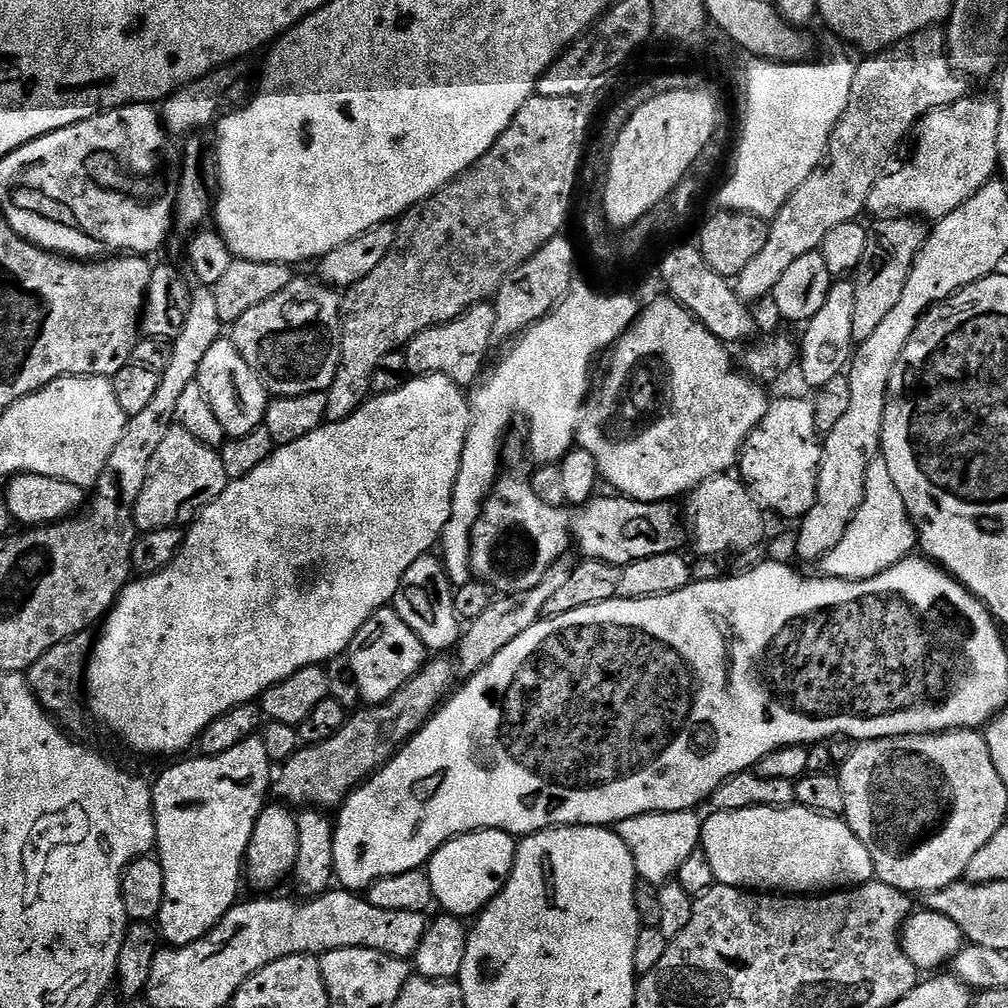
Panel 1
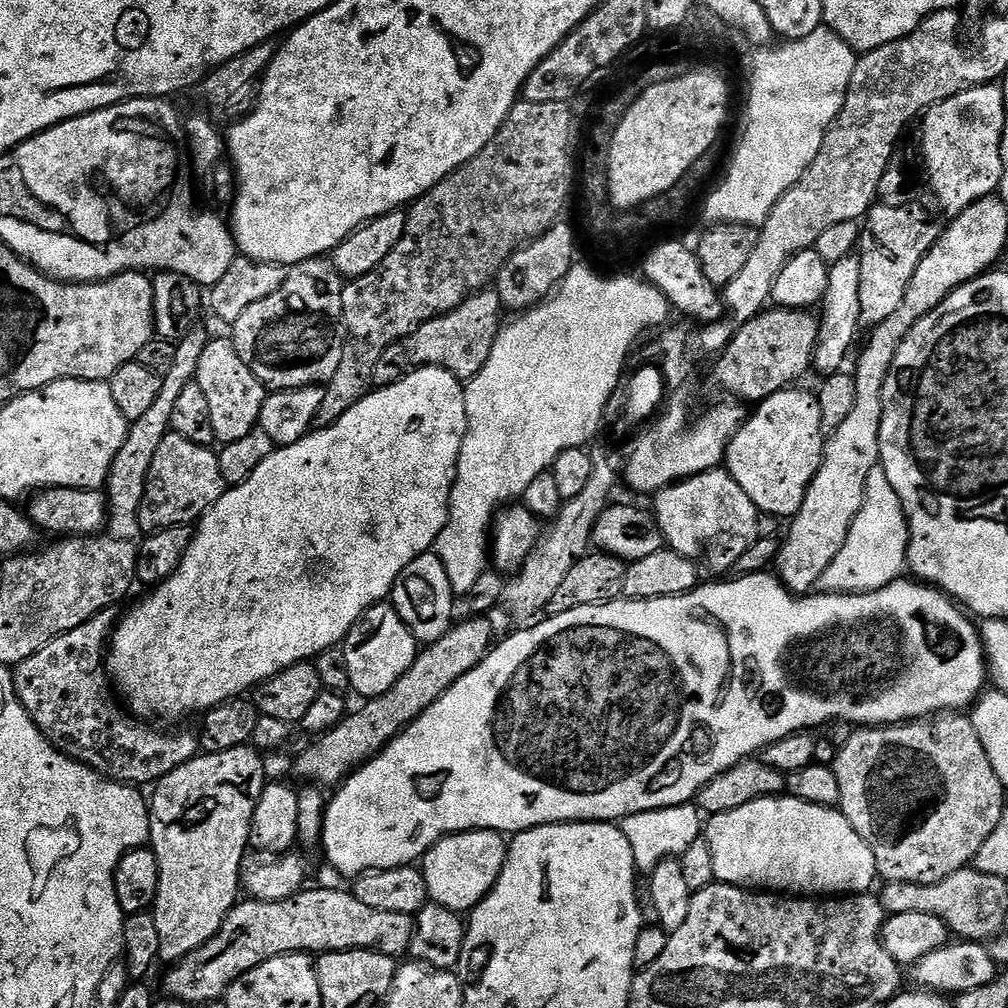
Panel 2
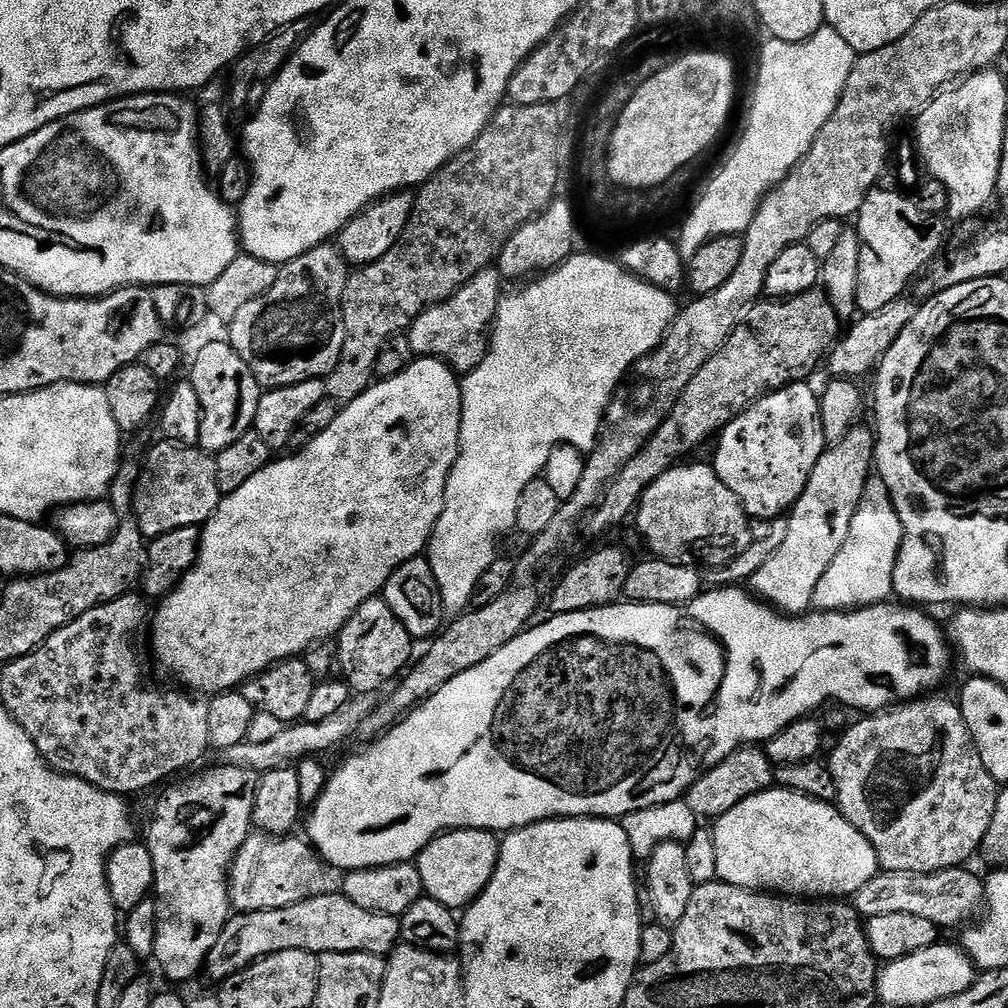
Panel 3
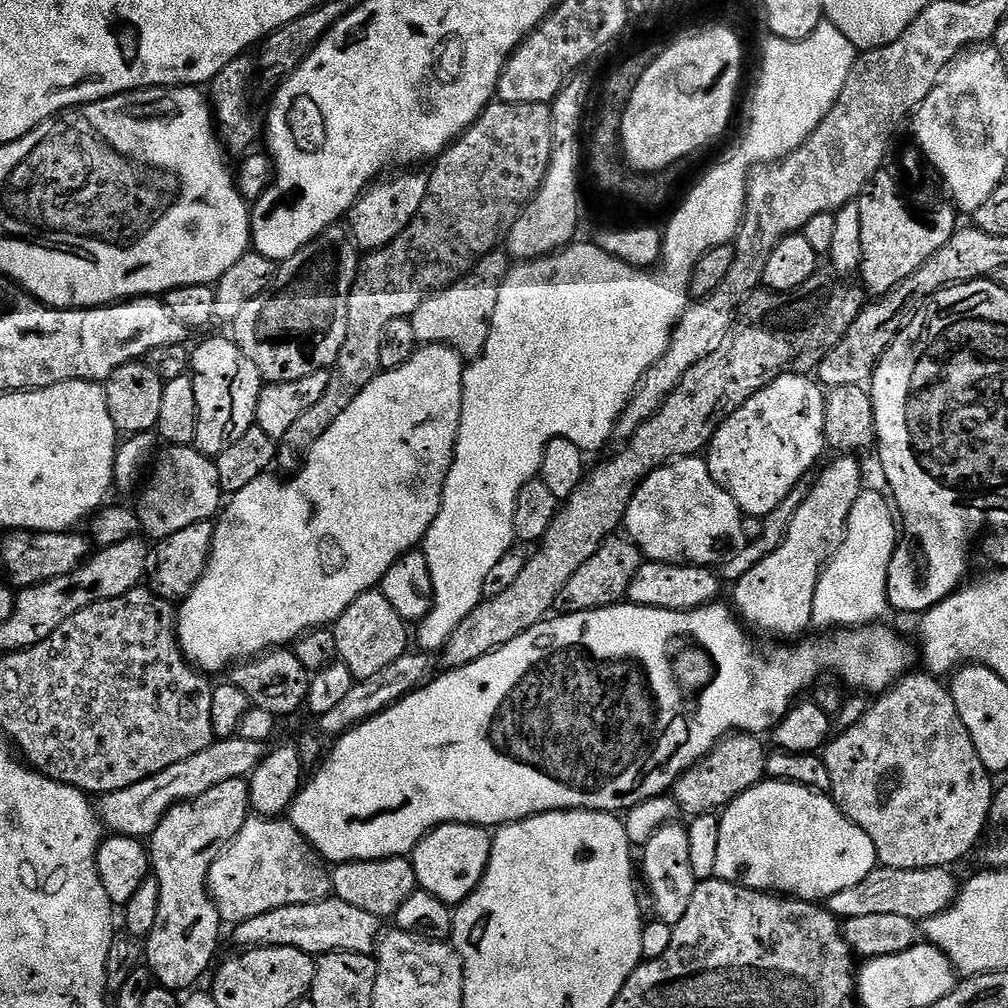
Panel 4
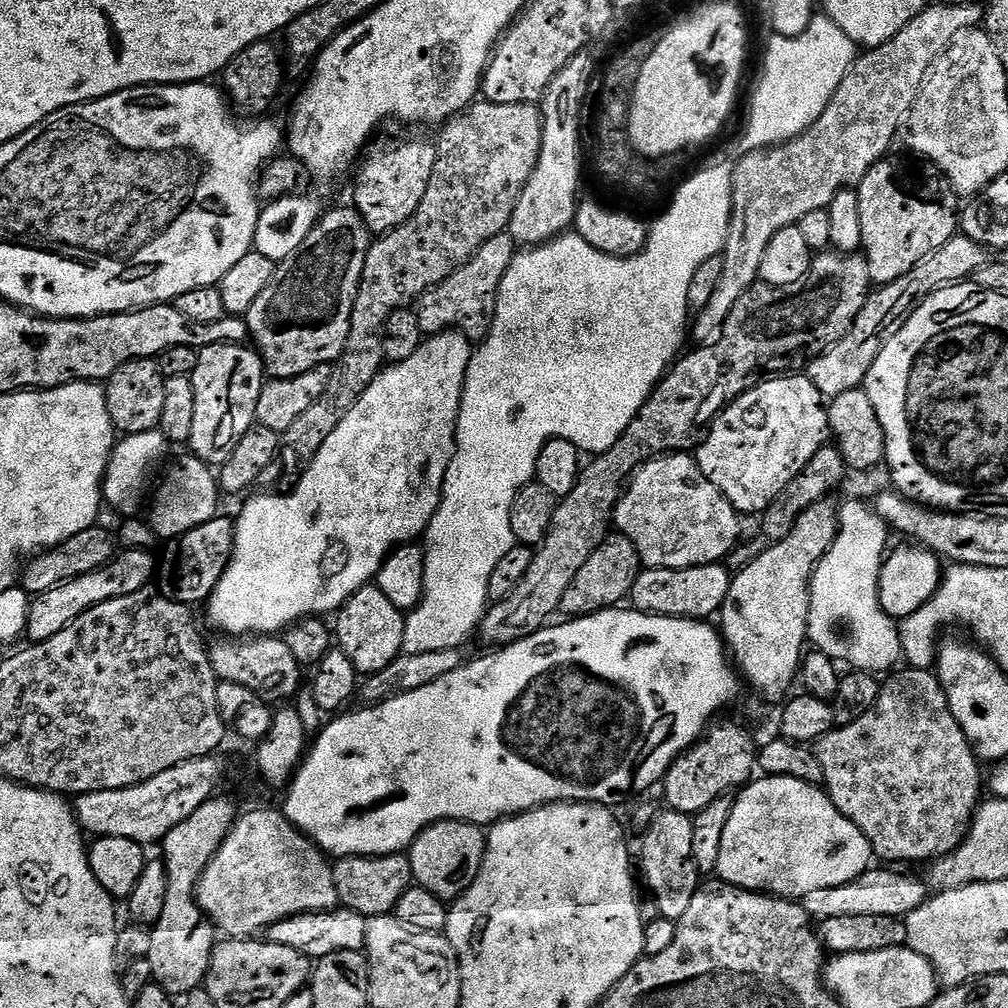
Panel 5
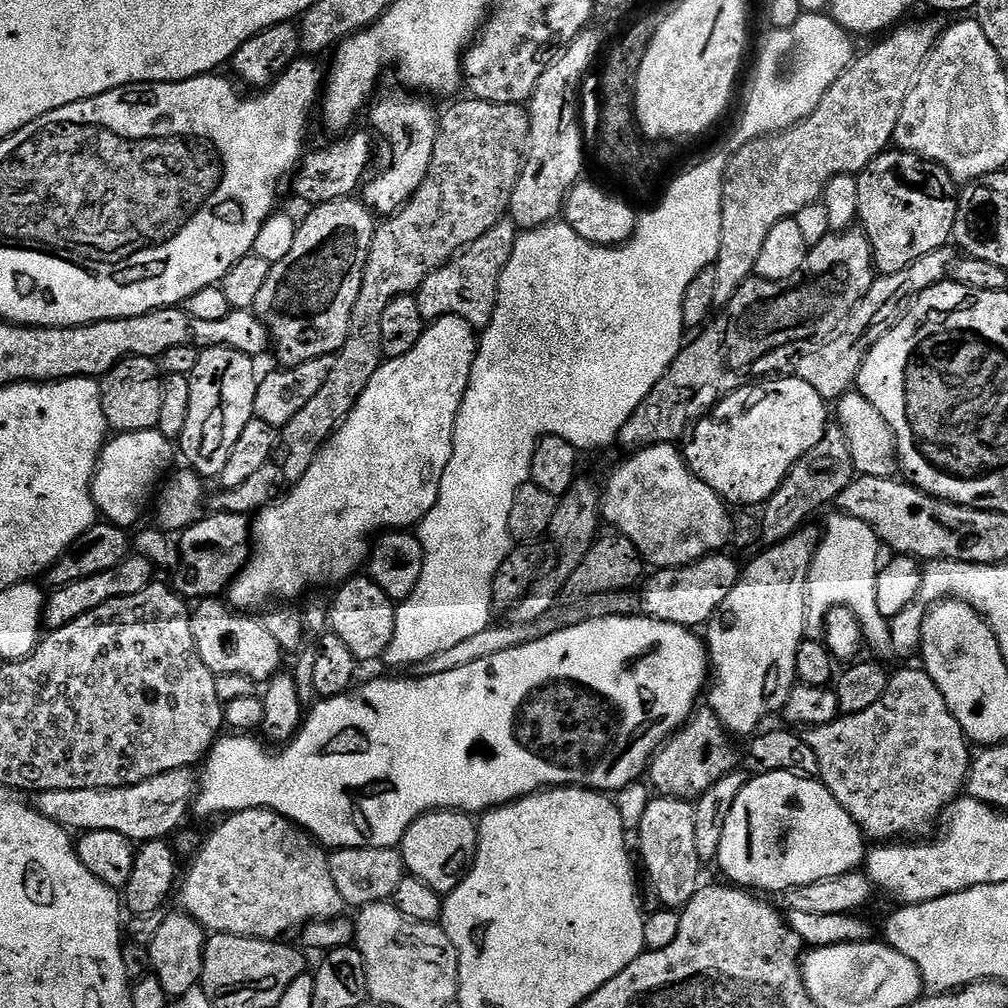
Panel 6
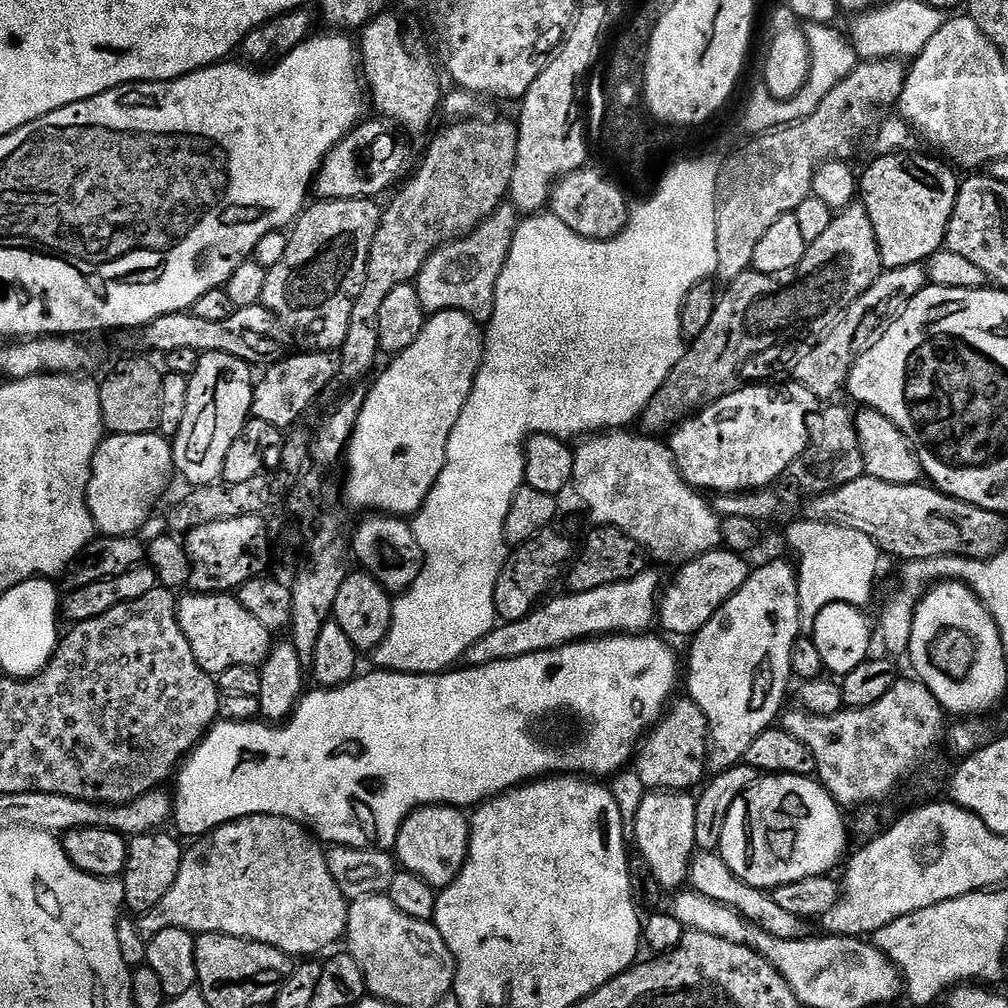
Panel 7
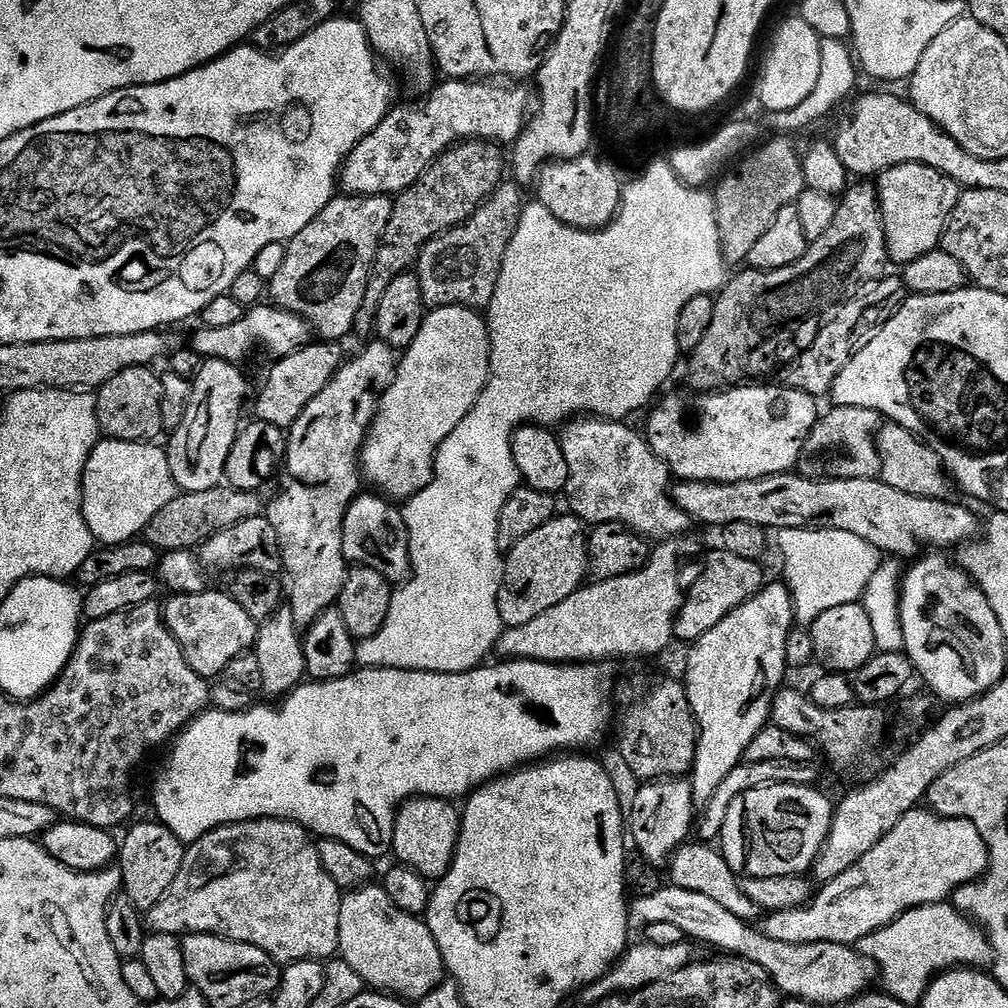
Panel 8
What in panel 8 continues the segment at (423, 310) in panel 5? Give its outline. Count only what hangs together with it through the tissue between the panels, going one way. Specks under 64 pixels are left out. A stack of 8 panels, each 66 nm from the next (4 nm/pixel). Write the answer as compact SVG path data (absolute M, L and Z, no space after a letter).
M501 182L491 198L466 223L435 236L420 249L418 275L422 298L429 309L462 306L487 310L498 286L506 250L526 207L526 199L520 192L523 192L521 185Z

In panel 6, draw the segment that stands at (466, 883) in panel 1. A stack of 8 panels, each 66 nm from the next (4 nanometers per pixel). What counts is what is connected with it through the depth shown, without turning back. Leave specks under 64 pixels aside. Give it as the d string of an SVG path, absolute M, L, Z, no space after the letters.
M437 810L419 816L404 835L398 850L404 856L405 869L417 876L430 890L447 894L453 892L466 878L476 860L480 829L469 813Z

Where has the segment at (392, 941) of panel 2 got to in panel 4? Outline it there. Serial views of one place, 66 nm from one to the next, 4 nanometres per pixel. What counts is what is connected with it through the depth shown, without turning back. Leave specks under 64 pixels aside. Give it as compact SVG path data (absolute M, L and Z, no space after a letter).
M329 898L316 904L282 906L278 910L270 910L270 914L258 914L258 918L235 925L234 932L241 944L239 947L244 950L290 946L315 958L325 952L353 952L363 956L375 953L382 936L380 928L382 922L374 914L366 914L366 910L358 910L358 906Z

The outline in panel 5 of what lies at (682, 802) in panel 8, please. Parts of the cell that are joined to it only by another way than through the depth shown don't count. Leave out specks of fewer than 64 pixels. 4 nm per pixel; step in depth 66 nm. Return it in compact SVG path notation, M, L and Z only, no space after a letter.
M661 811L644 833L644 849L638 864L644 867L646 887L656 895L658 910L667 920L680 920L686 914L694 894L702 886L702 873L694 862L693 817L684 812Z

